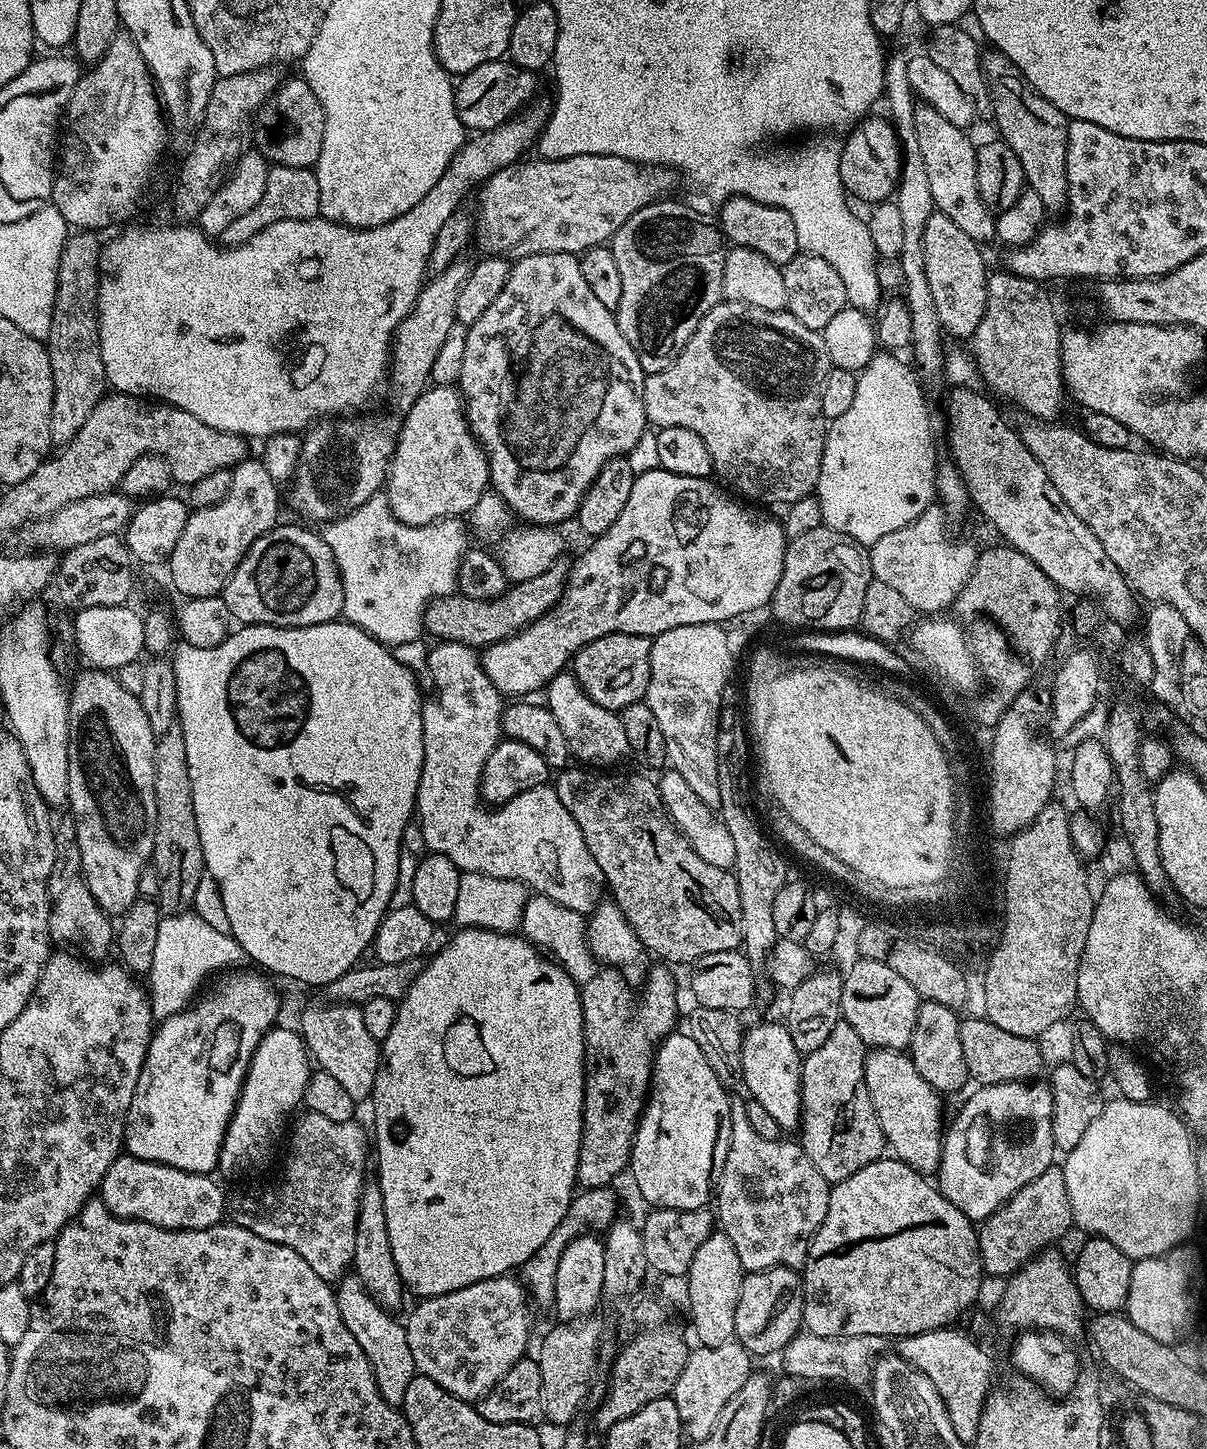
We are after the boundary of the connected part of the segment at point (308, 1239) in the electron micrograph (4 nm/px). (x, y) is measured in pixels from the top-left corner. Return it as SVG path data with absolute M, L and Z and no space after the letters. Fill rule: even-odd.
M305 1111L304 1116L297 1115L292 1128L292 1153L288 1156L288 1161L284 1164L284 1181L277 1188L268 1188L265 1192L260 1192L257 1196L240 1196L236 1201L231 1201L230 1216L235 1223L241 1224L246 1230L250 1230L258 1238L266 1238L270 1242L278 1242L282 1246L290 1246L290 1250L294 1250L298 1254L302 1254L302 1258L306 1258L306 1262L310 1262L310 1267L314 1269L314 1274L318 1274L318 1278L329 1282L336 1282L341 1279L352 1268L352 1259L354 1258L354 1230L358 1222L358 1214L360 1213L360 1196L364 1192L366 1177L364 1177L364 1167L370 1164L370 1136L363 1132L356 1125L355 1119L346 1122L330 1122L330 1118L324 1117L323 1114L317 1112Z

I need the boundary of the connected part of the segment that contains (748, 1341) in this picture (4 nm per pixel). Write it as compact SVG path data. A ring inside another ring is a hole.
M771 1268L745 1275L738 1294L738 1314L734 1314L735 1339L753 1357L783 1353L784 1348L801 1331L804 1323L804 1281L795 1268Z

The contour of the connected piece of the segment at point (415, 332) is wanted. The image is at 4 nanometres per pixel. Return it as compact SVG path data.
M457 258L446 270L433 275L420 290L420 297L412 312L396 328L392 338L390 353L390 384L396 391L396 404L400 410L407 410L415 400L429 387L432 378L434 357L438 355L438 346L442 346L446 334L458 323L456 318L456 302L458 290L462 290L462 282L470 274L472 264Z

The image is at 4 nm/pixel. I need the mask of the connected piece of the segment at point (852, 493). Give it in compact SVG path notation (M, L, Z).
M883 350L870 358L868 365L857 375L858 390L850 410L829 423L824 443L822 470L814 493L820 501L820 519L823 527L838 530L861 546L870 546L878 542L882 534L890 534L890 530L898 530L918 518L936 495L937 441L927 417L930 406L924 402L925 389L913 365L903 364L900 359L899 355Z

